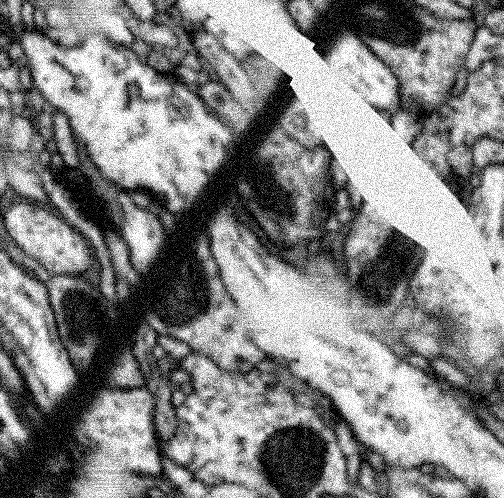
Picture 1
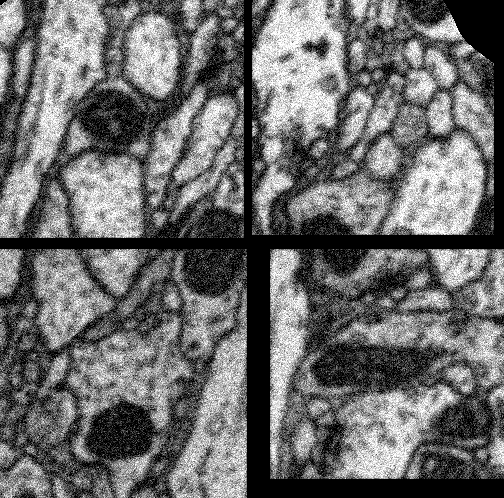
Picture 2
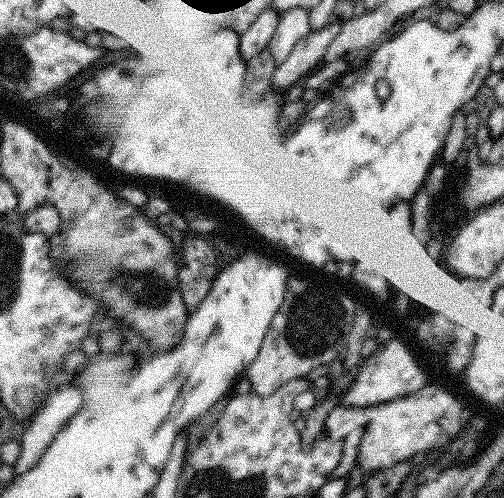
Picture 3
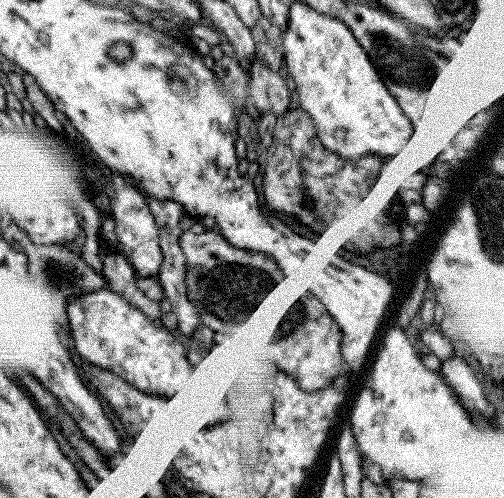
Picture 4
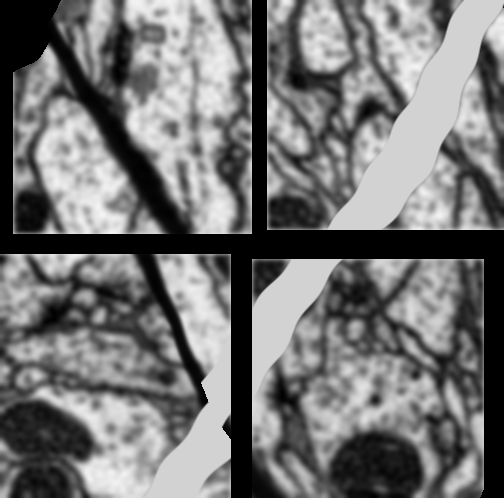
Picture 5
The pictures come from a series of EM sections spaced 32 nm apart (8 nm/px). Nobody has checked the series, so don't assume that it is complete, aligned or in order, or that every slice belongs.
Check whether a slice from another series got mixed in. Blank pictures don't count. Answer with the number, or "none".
none

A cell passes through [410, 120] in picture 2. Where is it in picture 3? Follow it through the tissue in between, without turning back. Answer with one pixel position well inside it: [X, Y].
[261, 73]

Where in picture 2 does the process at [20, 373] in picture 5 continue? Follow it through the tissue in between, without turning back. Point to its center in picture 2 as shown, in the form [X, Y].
[460, 376]

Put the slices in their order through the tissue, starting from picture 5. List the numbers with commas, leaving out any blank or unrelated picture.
5, 3, 4, 1, 2

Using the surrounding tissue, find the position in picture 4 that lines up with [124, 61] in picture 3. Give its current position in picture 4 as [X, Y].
[358, 6]

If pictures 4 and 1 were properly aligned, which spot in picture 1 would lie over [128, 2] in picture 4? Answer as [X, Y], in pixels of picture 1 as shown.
[134, 39]

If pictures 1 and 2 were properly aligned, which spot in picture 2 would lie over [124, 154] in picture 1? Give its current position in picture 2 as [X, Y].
[267, 62]

